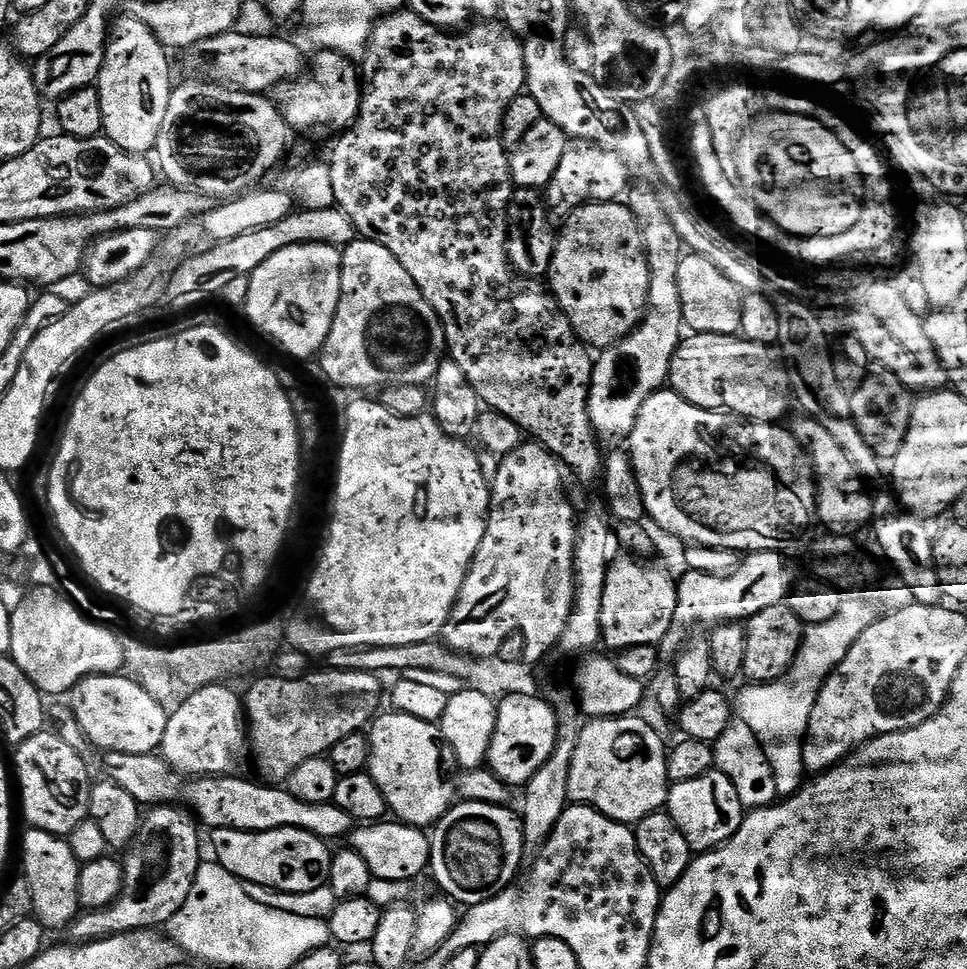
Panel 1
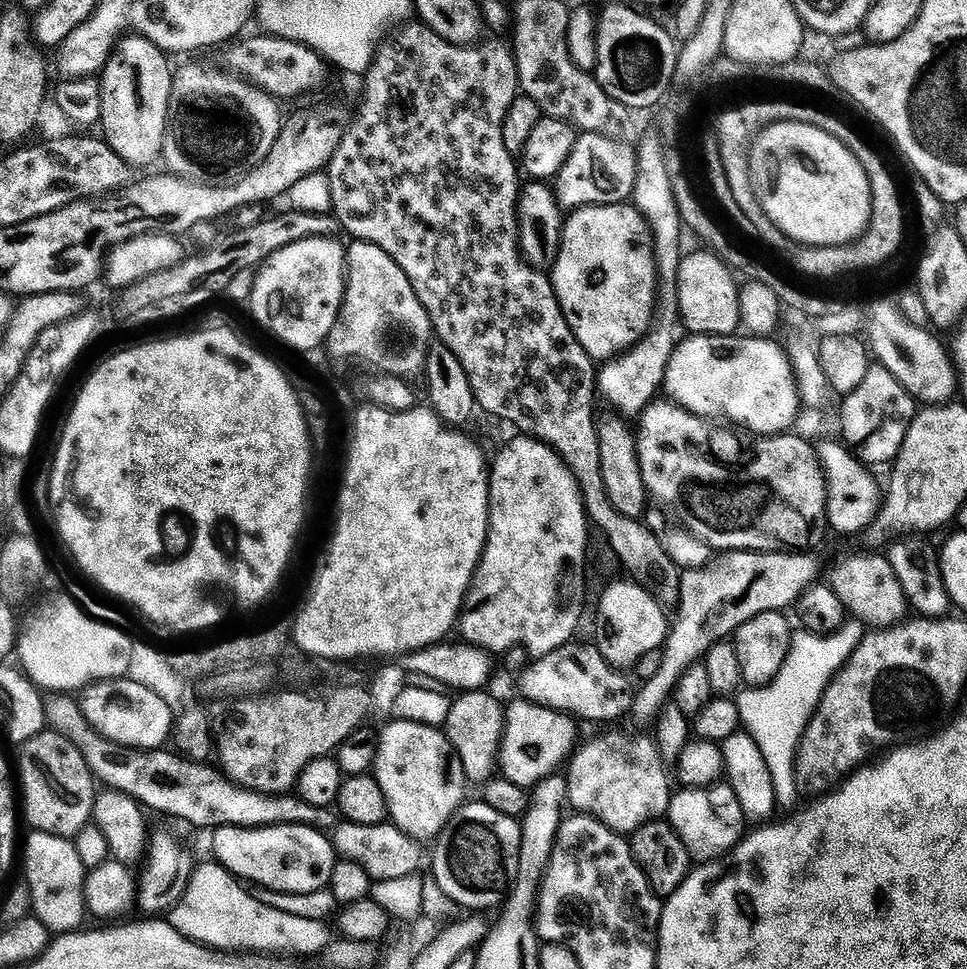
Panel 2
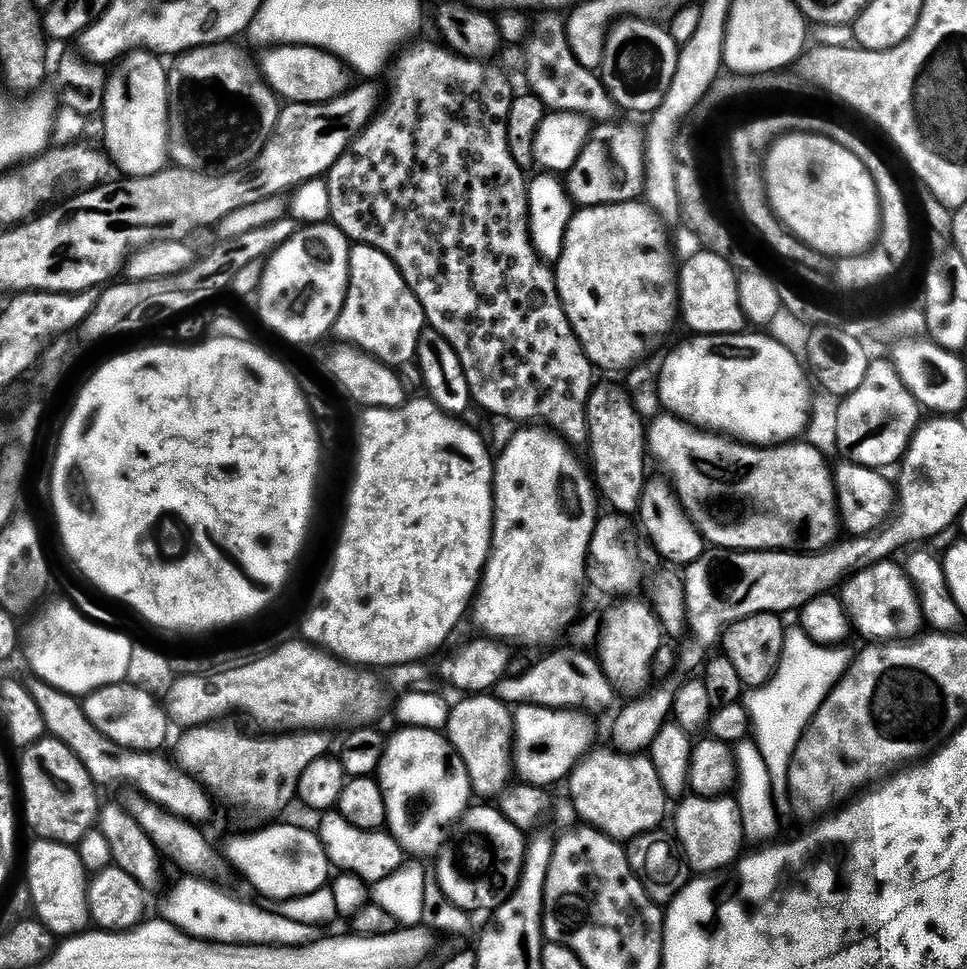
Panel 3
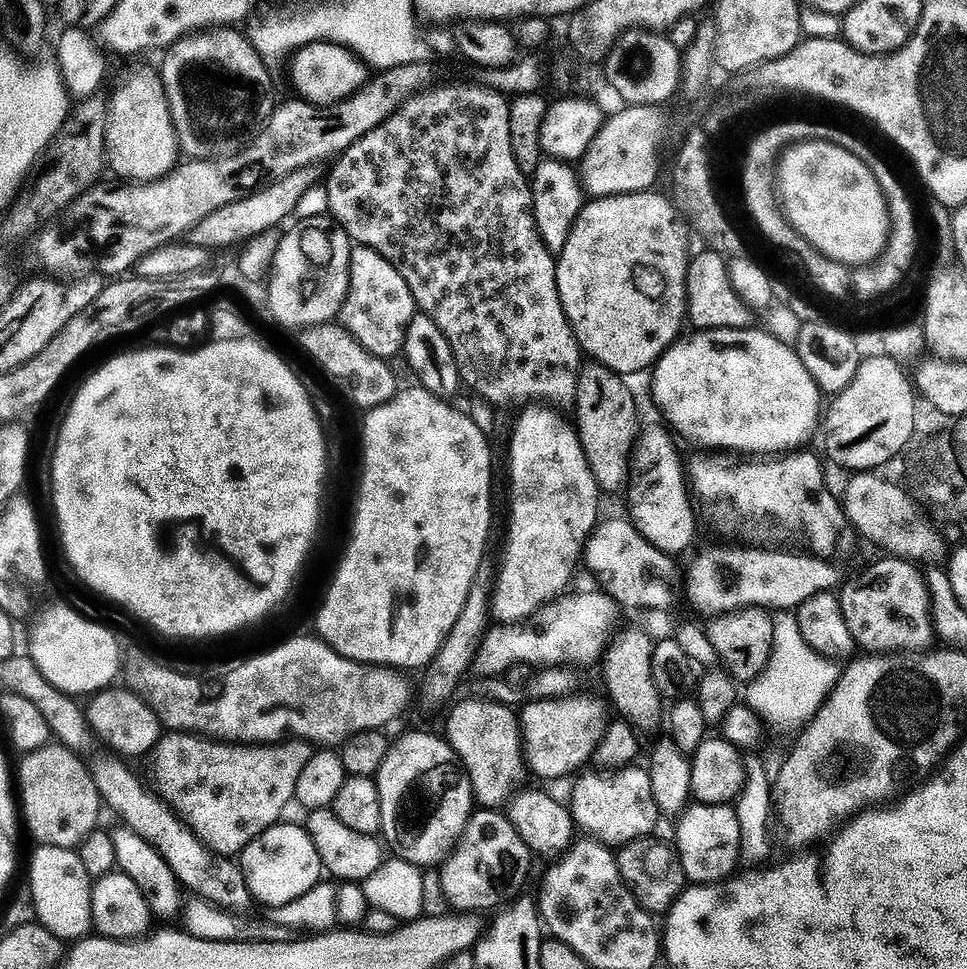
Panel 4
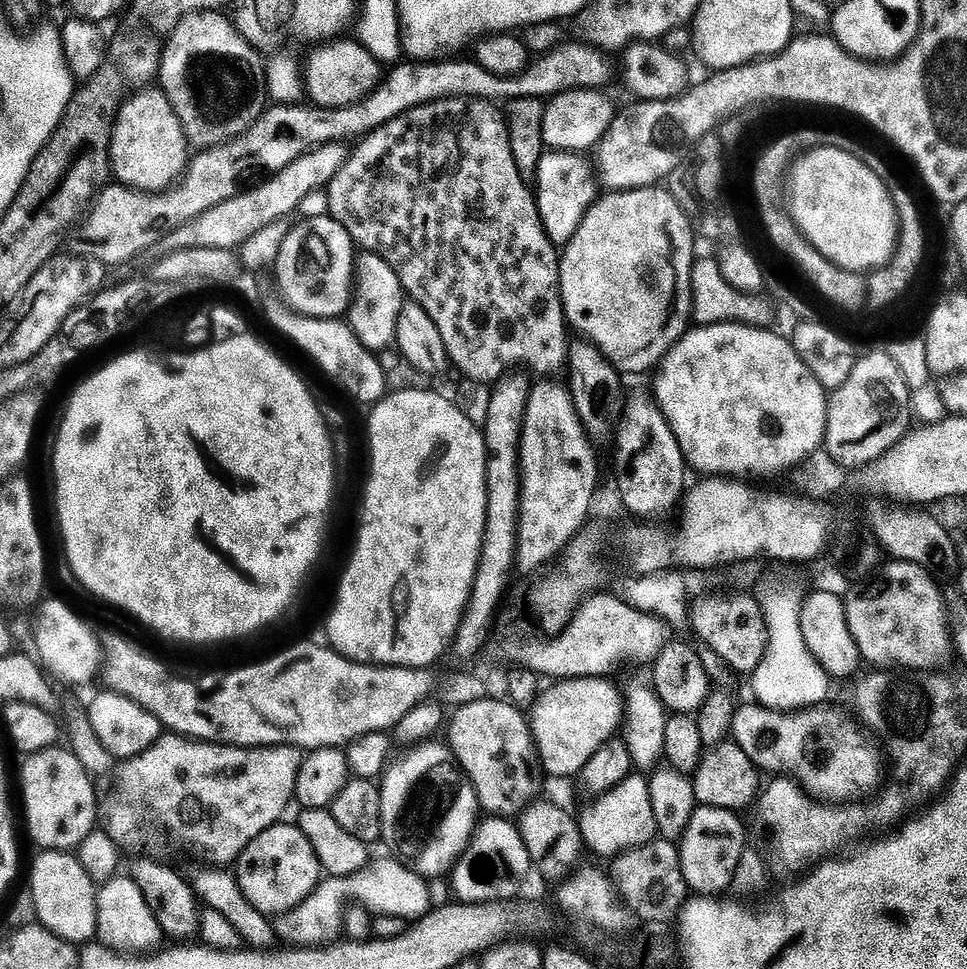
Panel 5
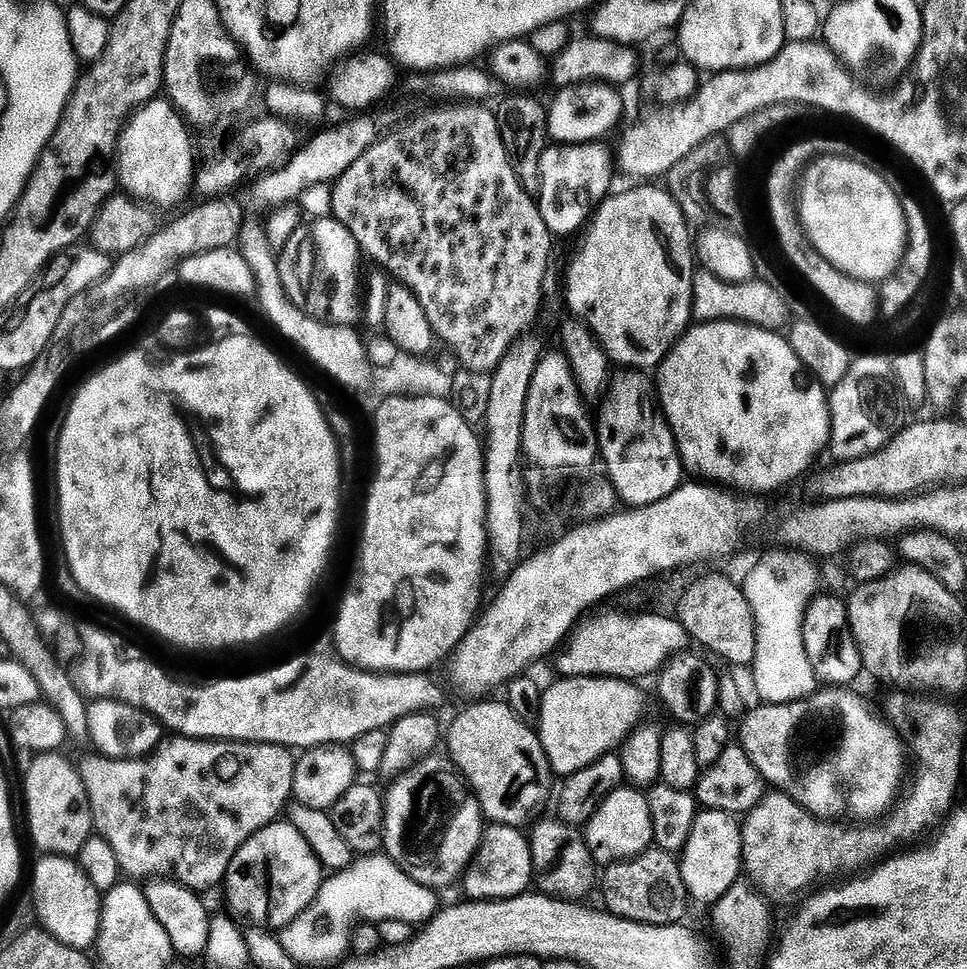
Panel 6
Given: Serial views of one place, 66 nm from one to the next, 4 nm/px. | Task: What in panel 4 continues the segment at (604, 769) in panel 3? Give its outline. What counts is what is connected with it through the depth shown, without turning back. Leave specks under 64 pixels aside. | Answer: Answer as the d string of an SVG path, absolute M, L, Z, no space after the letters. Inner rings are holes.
M640 767L622 768L611 774L579 777L581 780L572 792L570 807L577 829L585 837L609 846L623 846L651 837L655 833L652 831L662 824L662 817L658 802L654 802L651 771L647 767Z

